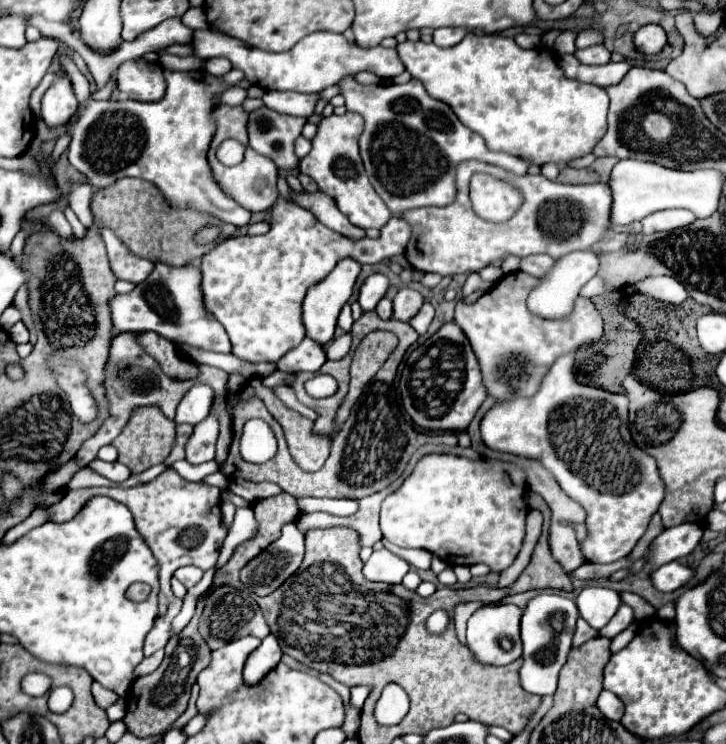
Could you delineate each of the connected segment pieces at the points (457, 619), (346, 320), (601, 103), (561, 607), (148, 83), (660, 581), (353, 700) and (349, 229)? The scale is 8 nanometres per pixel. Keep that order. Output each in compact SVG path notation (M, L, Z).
M470 601L470 603L461 603L454 608L453 620L455 630L456 633L458 633L458 639L460 639L462 643L466 643L464 633L466 633L467 621L470 615L472 615L476 609L480 609L482 605L484 605L484 603L480 603L480 601Z
M346 303L346 305L342 307L340 315L338 315L338 327L344 329L344 331L350 331L350 329L352 329L352 323L354 323L354 319L352 319L352 313L350 313L350 305Z
M468 33L464 41L448 49L440 49L434 43L404 41L396 45L396 51L406 71L412 77L420 79L424 89L434 99L448 103L456 111L458 119L468 129L480 133L486 139L488 147L494 151L508 151L516 157L526 157L534 165L564 163L588 155L606 133L606 91L596 85L584 85L580 81L566 79L550 49L522 49L510 37L478 37L474 33Z
M538 595L534 597L522 615L522 643L524 643L524 665L520 669L522 687L534 695L554 695L558 673L568 659L572 637L576 629L578 607L572 599L560 595Z
M132 59L118 67L116 87L136 101L156 101L162 99L166 91L166 81L162 67L158 63L148 63L146 59Z
M672 561L668 565L660 565L656 567L652 573L650 573L650 579L652 579L652 585L658 589L658 591L676 591L678 587L686 585L690 579L692 579L692 569L680 565L678 561Z
M362 685L352 687L352 689L350 689L350 705L352 705L354 709L360 709L362 703L366 701L368 693L370 693L370 687L362 687Z
M304 191L304 193L300 193L300 195L298 195L298 193L292 193L292 195L294 195L294 201L296 201L300 207L312 211L320 223L324 223L326 227L338 231L340 235L350 237L350 239L362 239L362 237L366 235L364 229L352 227L352 223L348 223L346 215L340 213L340 209L336 207L334 199L330 199L328 195L324 195L324 193L320 193L320 191L316 191L316 193L306 193L306 191Z

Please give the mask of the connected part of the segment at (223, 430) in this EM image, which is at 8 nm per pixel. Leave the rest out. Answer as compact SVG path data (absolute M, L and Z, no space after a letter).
M122 333L122 335L118 335L118 337L114 339L114 343L112 343L110 359L112 359L112 361L122 359L122 361L128 363L128 369L126 369L126 373L122 375L122 379L114 379L114 377L110 375L110 369L106 367L106 391L108 391L108 399L110 399L112 417L106 419L106 423L98 429L98 433L96 433L92 439L88 439L68 463L60 465L56 471L48 473L48 475L42 479L42 485L40 485L42 491L46 491L46 487L48 487L48 491L64 489L66 483L68 483L68 479L78 471L78 467L86 467L90 461L94 461L96 455L98 455L98 449L110 444L121 433L128 419L130 419L132 409L156 405L167 418L173 420L176 408L181 399L190 388L196 385L196 383L208 383L210 387L216 389L214 393L216 393L216 401L218 401L218 405L220 405L220 407L218 407L218 415L220 415L220 437L218 437L218 443L216 443L216 463L224 463L224 461L226 461L228 447L230 447L230 441L232 441L232 421L230 421L230 417L228 417L228 413L226 413L226 409L224 409L226 403L220 403L220 401L222 401L222 395L224 395L224 385L226 385L226 381L228 381L228 373L226 373L226 371L222 371L222 369L218 369L218 367L210 367L210 365L198 365L198 369L200 369L198 377L194 377L194 379L184 379L184 381L170 379L168 375L162 373L158 361L156 361L154 357L150 357L150 355L142 349L142 345L138 343L138 335L136 335L136 333Z

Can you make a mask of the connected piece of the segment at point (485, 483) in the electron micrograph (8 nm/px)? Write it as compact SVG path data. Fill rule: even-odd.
M424 455L398 491L388 495L380 511L384 537L398 547L426 549L448 565L486 563L492 571L510 567L520 551L526 523L526 475L518 465L498 459L468 459L458 455Z

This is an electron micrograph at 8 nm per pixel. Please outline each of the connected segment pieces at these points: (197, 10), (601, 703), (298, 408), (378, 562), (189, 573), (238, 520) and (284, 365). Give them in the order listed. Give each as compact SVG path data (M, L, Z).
M190 7L182 15L182 23L186 27L190 27L190 29L204 29L204 27L208 27L208 21L206 21L206 15L204 15L202 7Z
M608 691L600 693L600 697L598 697L598 709L602 711L604 717L608 717L612 721L620 721L622 713L624 713L622 701L614 693L608 693Z
M278 386L273 387L275 395L290 409L304 415L312 421L316 421L318 415L314 409L310 409L303 404L301 404L295 395L294 390L290 386Z
M388 549L374 551L372 557L364 563L364 575L370 581L382 581L382 583L402 583L402 577L408 573L410 565L402 557L394 555Z
M180 567L180 569L174 573L174 577L178 577L178 579L186 585L186 589L194 587L194 585L202 579L202 575L204 575L204 571L198 569L198 567Z
M250 507L248 509L236 509L234 523L228 531L228 537L224 539L216 567L224 567L224 563L228 563L228 559L232 557L236 547L254 539L256 533L258 533L258 525L256 525L256 519L254 519L254 511Z
M304 339L298 347L288 351L276 365L282 371L288 373L300 373L300 371L318 371L326 361L322 345L318 345L312 339Z

